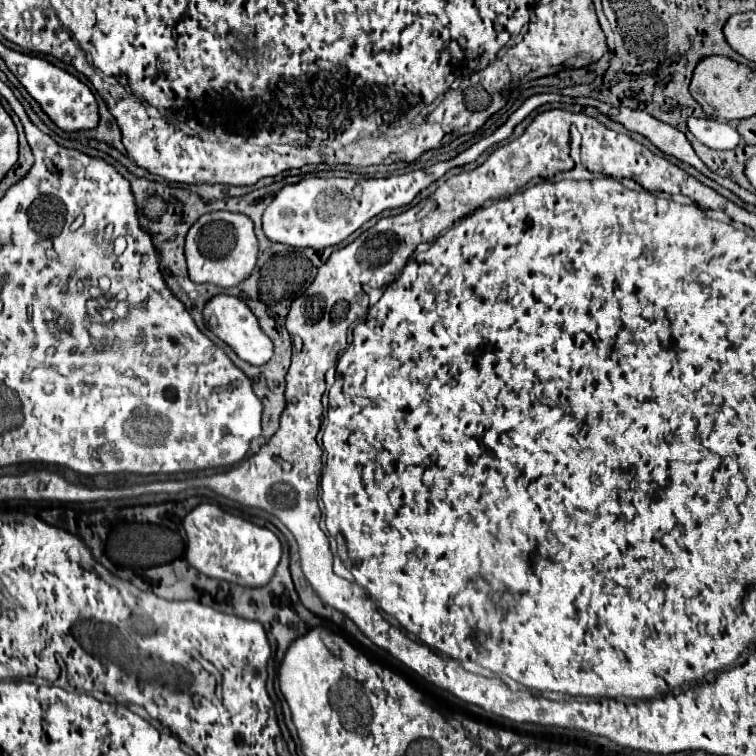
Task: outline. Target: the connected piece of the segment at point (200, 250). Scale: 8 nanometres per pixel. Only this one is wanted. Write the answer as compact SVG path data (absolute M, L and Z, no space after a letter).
M234 212L204 214L188 232L184 254L188 260L188 274L194 282L210 282L222 288L240 286L254 272L258 262L254 222L248 216Z

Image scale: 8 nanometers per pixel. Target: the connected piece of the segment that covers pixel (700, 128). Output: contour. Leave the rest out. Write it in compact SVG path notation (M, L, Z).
M692 118L688 120L688 128L712 150L734 150L744 144L740 132L730 126L730 122L720 122L716 118Z

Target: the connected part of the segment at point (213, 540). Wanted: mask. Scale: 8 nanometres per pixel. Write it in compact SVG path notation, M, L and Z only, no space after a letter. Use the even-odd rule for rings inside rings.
M202 502L198 504L197 508L188 512L182 525L186 532L186 552L184 552L186 560L200 574L206 574L206 576L218 578L218 580L228 580L228 582L248 586L248 588L266 586L274 578L276 568L280 564L280 558L282 558L282 544L280 544L278 536L274 532L270 532L268 528L252 524L238 513L231 513L218 504L210 502Z

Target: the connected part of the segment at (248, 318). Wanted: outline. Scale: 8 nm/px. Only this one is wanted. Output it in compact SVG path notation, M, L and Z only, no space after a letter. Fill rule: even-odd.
M224 294L214 296L208 302L208 308L204 308L204 318L206 318L206 326L220 340L224 340L228 346L232 346L234 352L248 364L262 366L274 356L274 342L264 334L264 330L258 324L258 318L252 314L252 310L246 306L244 300L240 300L236 296L224 296Z

